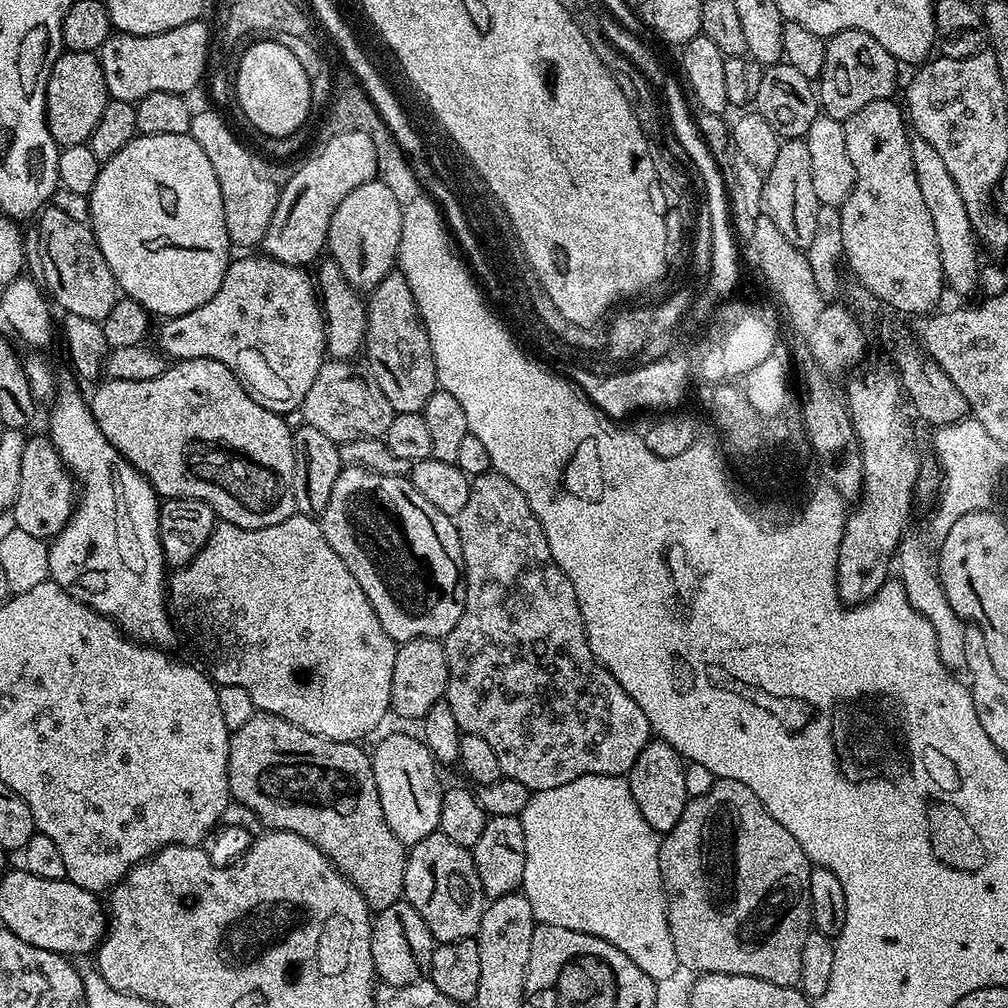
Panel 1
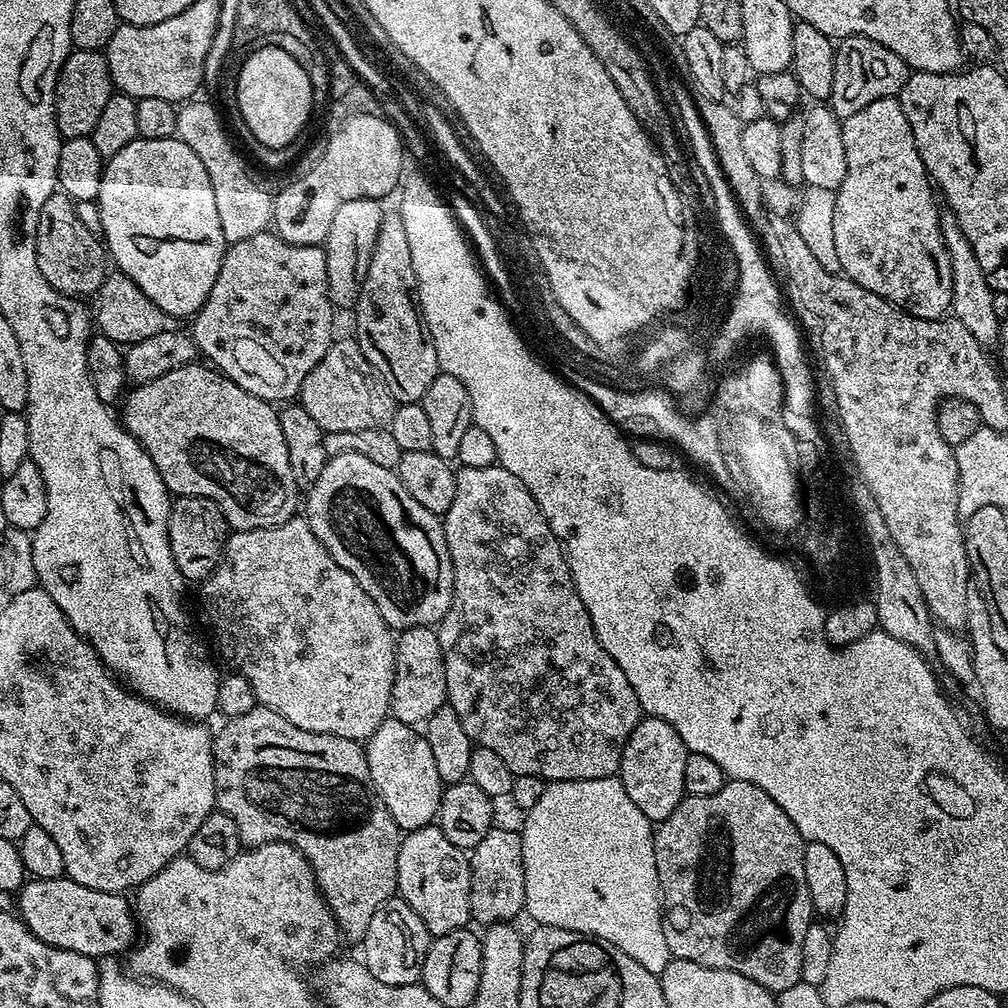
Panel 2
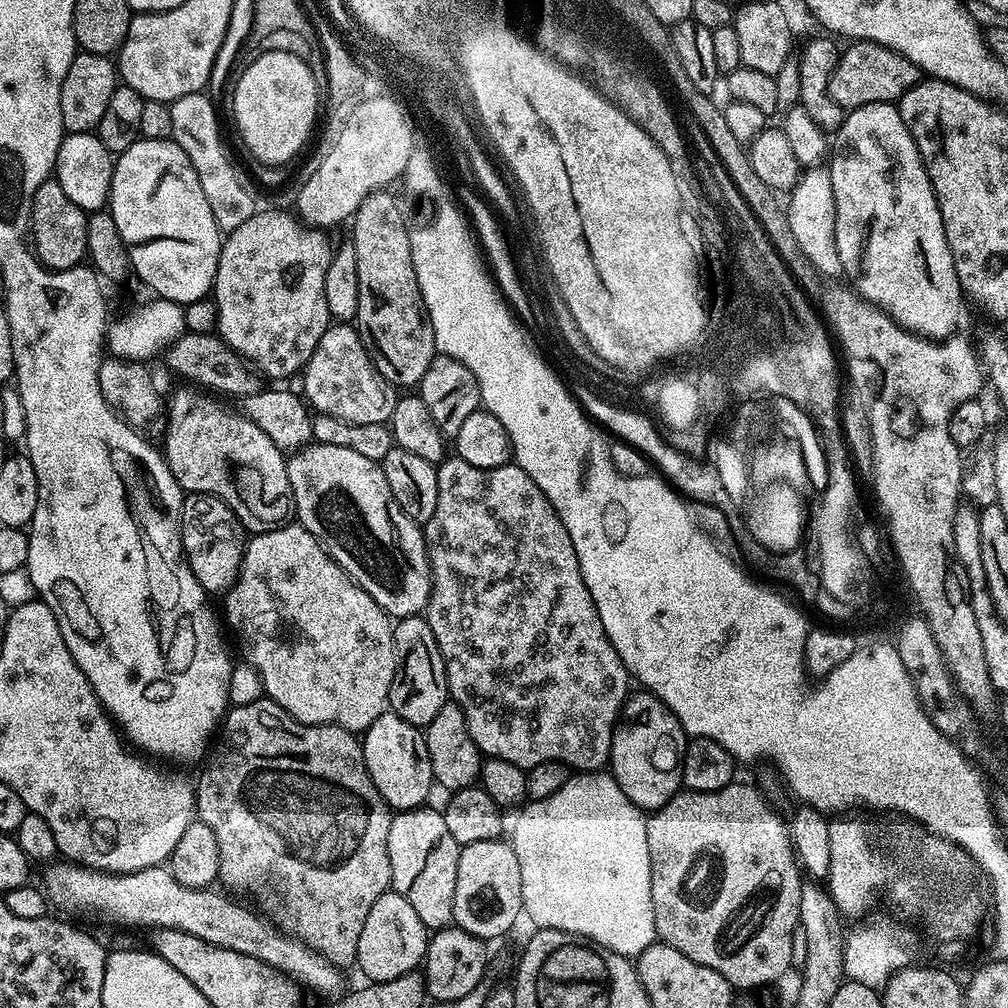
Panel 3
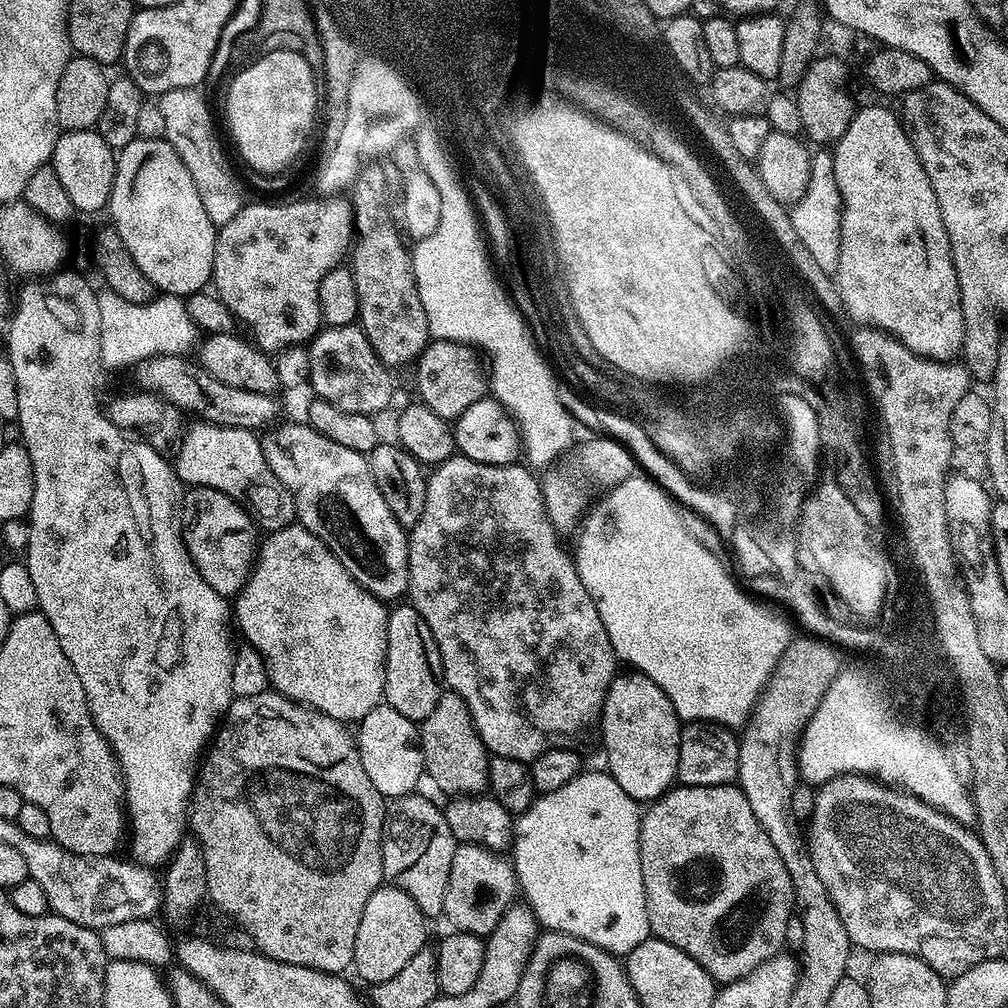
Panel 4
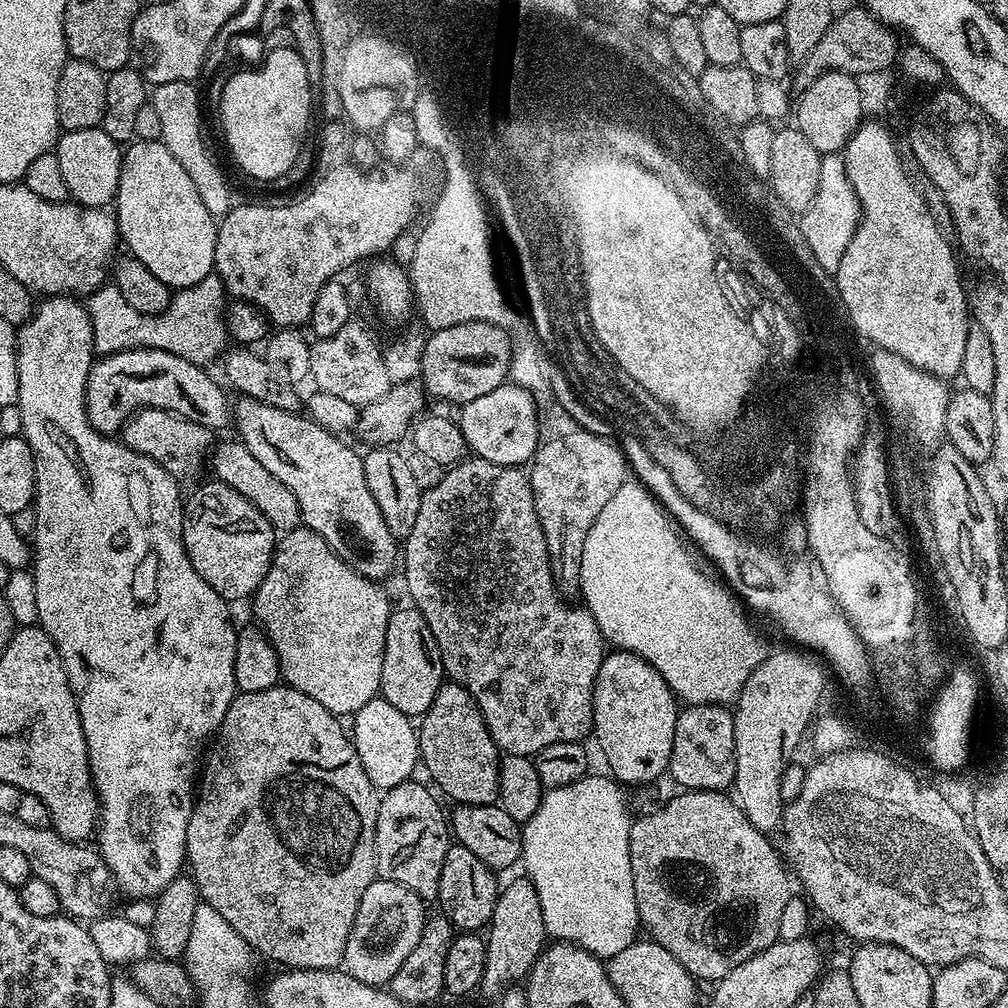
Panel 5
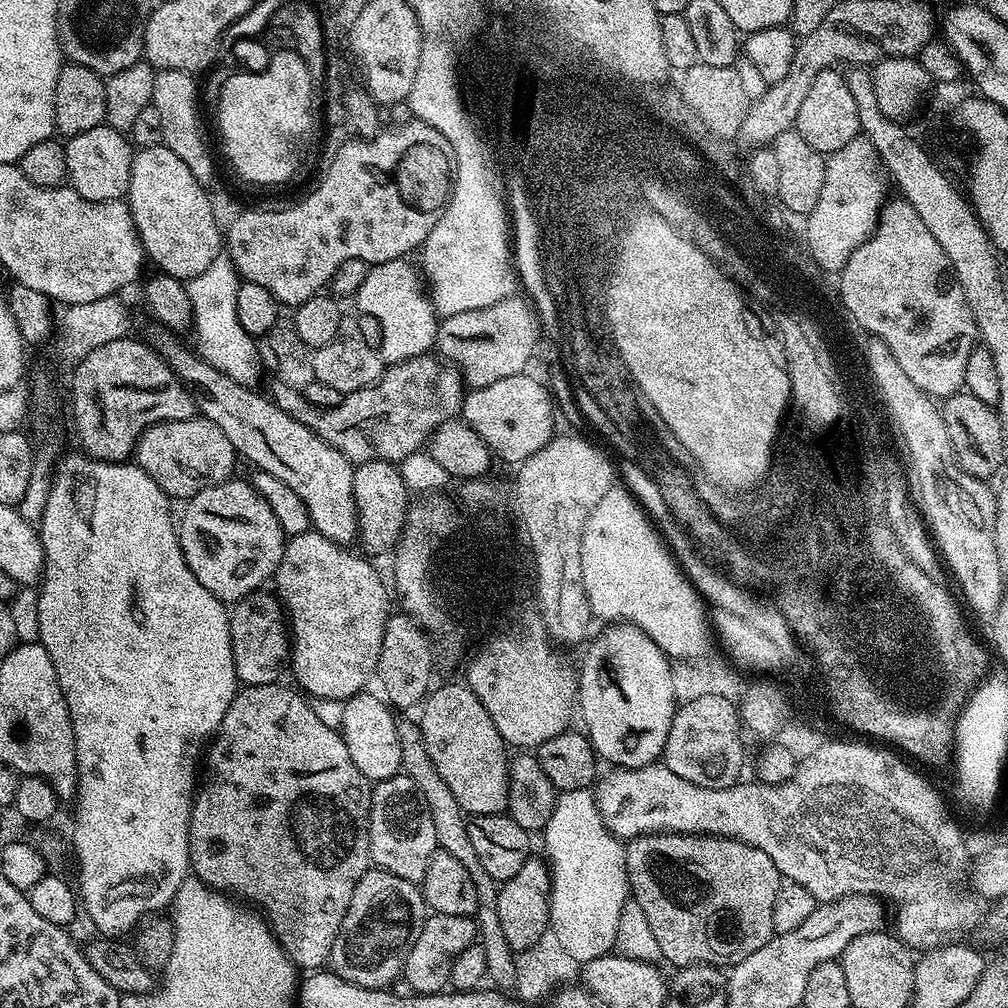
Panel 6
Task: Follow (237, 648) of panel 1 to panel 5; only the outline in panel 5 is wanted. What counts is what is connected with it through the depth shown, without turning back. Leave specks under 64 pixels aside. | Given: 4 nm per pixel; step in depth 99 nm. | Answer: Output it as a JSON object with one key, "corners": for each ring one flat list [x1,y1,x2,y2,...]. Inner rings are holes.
{"corners":[[301,526,279,537,266,578,250,600,255,623,268,635,278,654,283,683,310,694,314,702,322,702,326,710,340,718,351,717,366,702,377,699,380,691,386,626,394,611,394,604,380,587,377,581,354,571,317,532]]}

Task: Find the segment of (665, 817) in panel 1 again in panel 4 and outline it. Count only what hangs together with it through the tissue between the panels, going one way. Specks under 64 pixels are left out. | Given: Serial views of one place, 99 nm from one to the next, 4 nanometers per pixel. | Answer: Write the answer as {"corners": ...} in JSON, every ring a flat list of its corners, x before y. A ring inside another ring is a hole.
{"corners":[[620,674,612,681,600,715,598,732,599,735,604,735,604,752,608,755,608,765,606,765,608,775,616,779,618,786,626,790,630,798,634,798,637,802,651,802,660,799,677,783,676,771,678,770,682,721,677,716,670,698,666,698,666,694,662,694,662,690,654,686,650,678,639,674,628,675,632,676]]}

